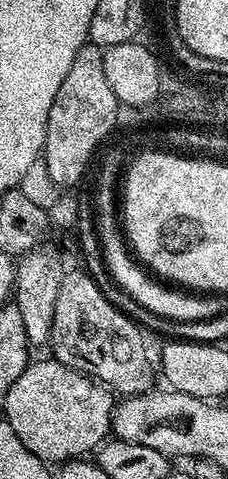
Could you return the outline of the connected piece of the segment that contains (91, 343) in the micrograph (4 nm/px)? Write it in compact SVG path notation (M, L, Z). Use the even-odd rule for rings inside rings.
M69 272L63 284L59 284L51 334L51 354L56 361L101 382L114 395L148 394L154 389L155 366L149 363L149 350L145 347L146 335L141 327L113 307L111 300L99 292L95 280L91 280L89 274Z

